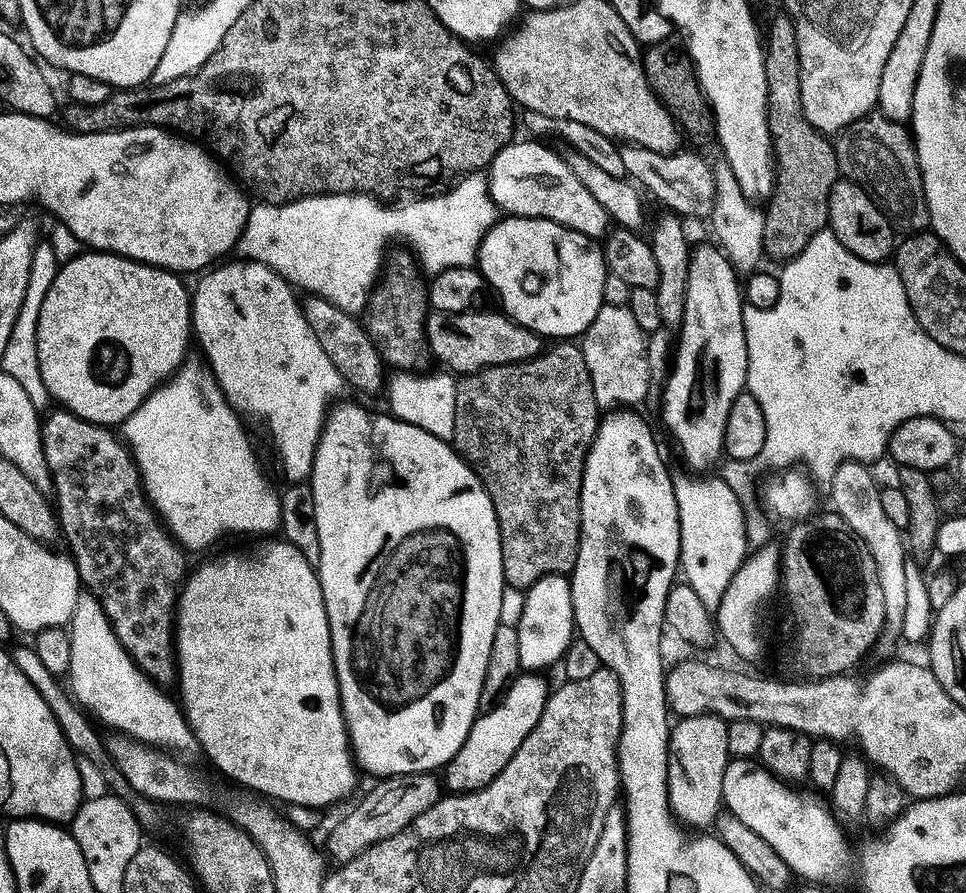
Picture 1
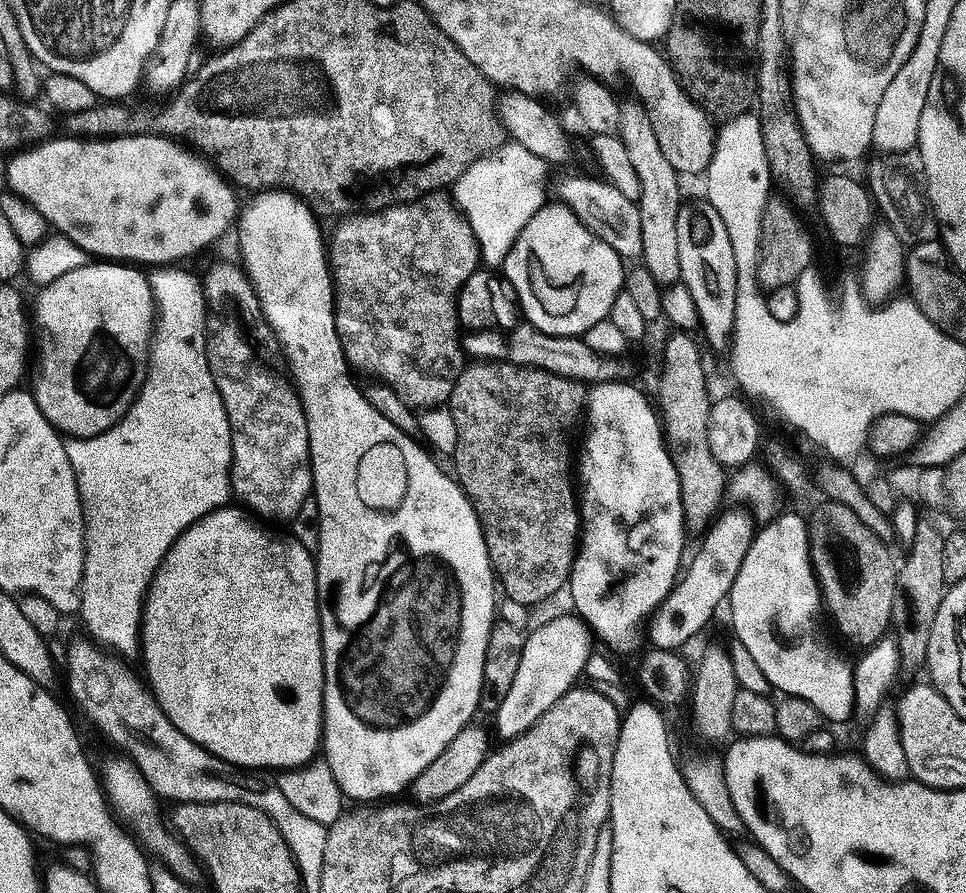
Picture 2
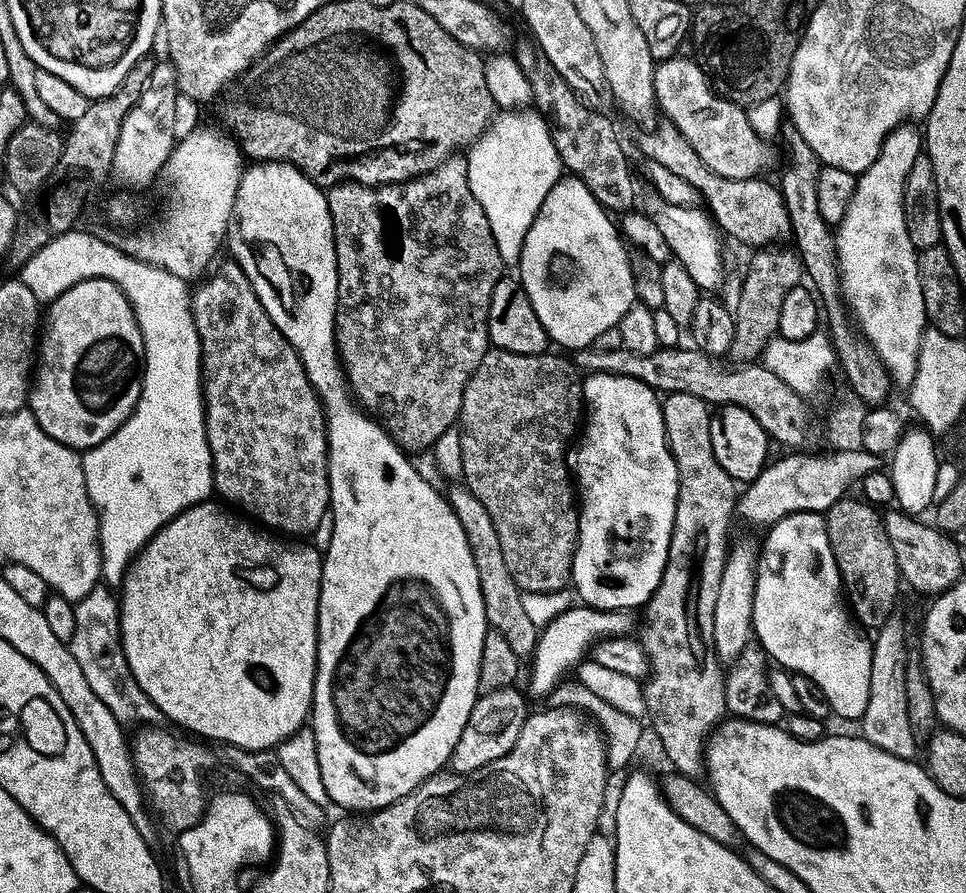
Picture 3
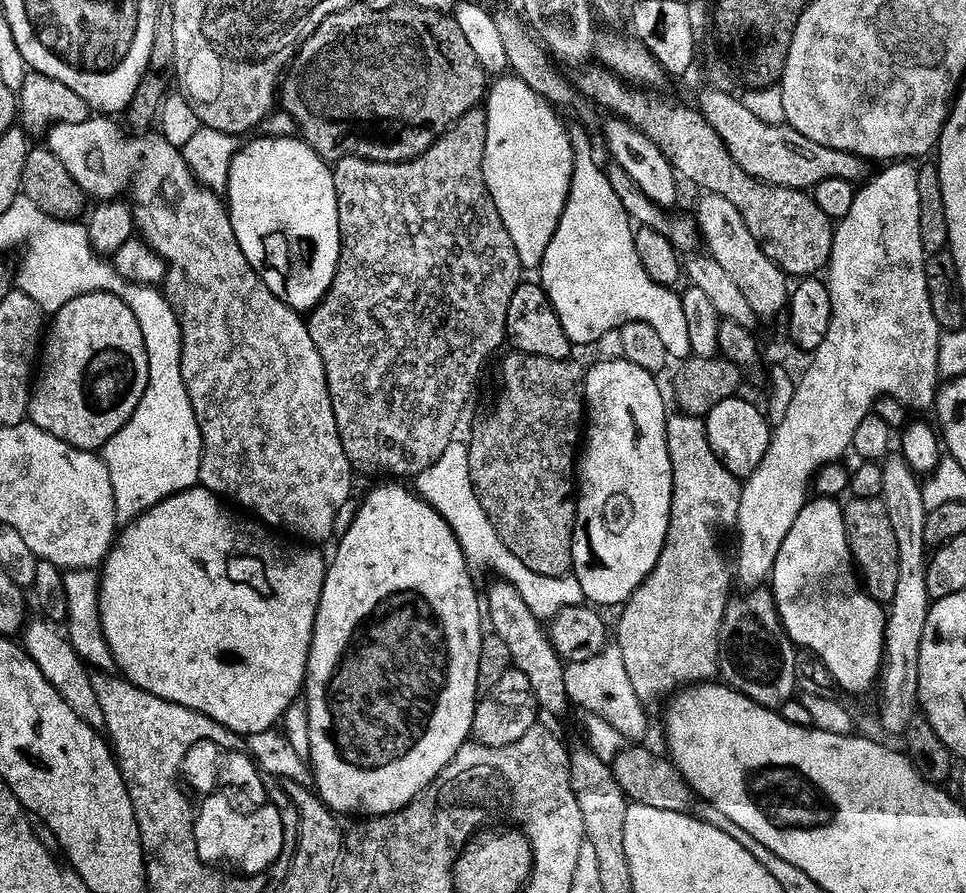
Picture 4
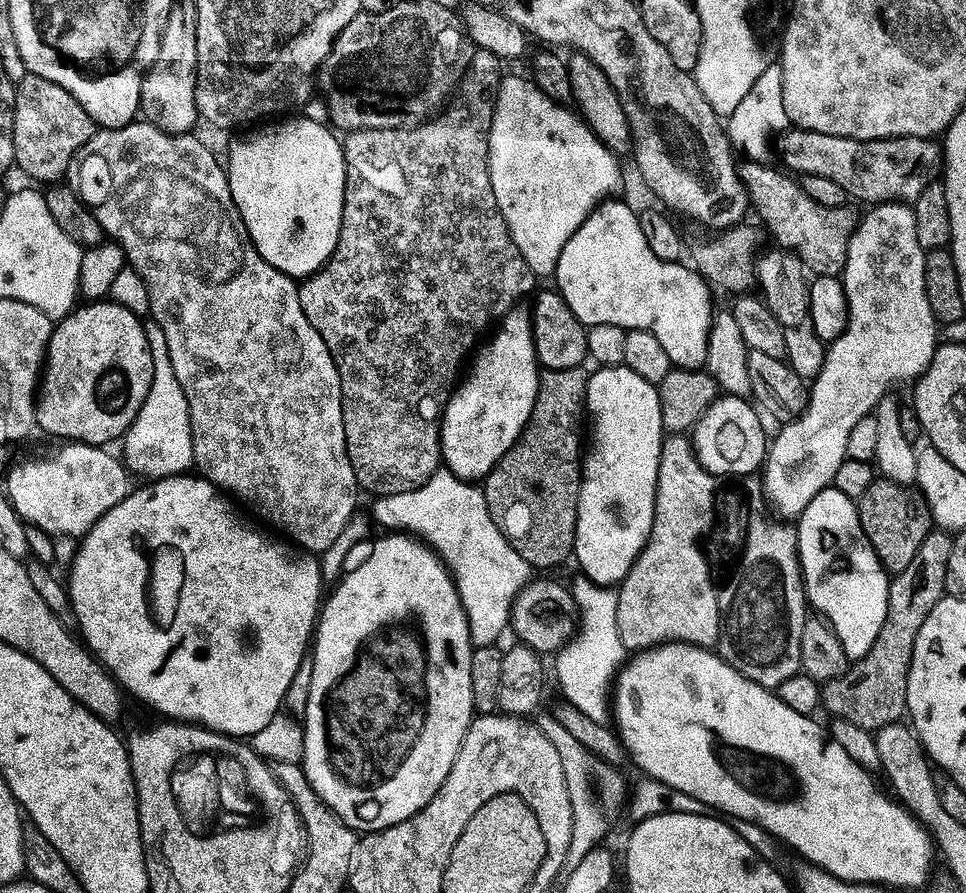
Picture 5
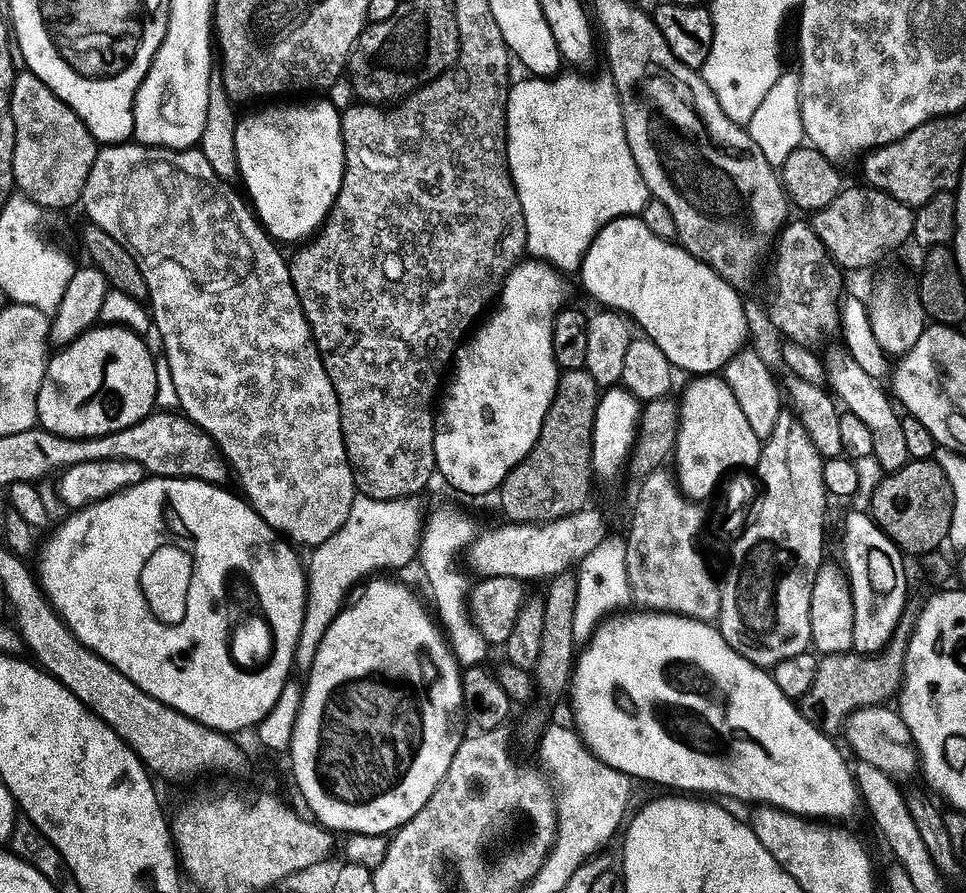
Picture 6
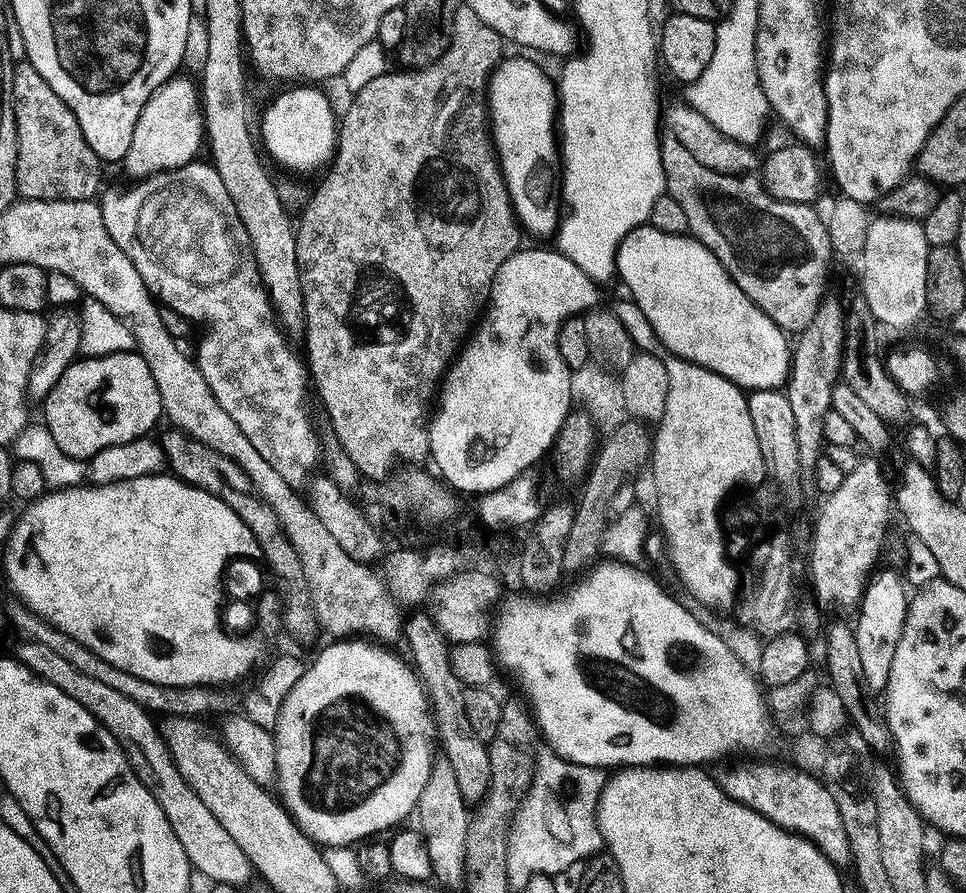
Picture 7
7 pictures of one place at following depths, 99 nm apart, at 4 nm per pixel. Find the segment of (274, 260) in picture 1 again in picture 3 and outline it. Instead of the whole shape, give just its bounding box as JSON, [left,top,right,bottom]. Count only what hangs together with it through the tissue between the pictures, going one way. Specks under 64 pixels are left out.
[466,110,562,265]

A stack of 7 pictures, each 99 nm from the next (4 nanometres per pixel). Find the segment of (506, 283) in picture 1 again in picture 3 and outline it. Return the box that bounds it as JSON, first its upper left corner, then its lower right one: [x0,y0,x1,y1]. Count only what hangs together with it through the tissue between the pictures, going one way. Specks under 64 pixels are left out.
[518,175,638,350]

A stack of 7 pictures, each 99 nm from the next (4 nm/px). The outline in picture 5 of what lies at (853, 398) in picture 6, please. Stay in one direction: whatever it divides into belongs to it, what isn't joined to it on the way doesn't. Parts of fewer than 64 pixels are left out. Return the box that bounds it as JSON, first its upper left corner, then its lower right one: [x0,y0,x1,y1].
[757,248,827,382]

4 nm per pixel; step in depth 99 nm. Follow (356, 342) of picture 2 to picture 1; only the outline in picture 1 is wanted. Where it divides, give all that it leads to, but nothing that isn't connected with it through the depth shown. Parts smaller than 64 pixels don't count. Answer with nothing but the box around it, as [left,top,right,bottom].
[366,272,433,374]

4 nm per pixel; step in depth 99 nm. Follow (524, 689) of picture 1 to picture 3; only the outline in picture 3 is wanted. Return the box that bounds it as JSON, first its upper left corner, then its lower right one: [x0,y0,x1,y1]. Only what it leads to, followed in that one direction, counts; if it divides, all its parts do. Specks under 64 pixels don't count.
[530,606,638,697]

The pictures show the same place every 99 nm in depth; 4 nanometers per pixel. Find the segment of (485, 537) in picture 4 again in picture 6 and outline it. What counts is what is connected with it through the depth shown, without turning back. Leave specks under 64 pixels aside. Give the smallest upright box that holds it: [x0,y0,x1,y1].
[418,512,490,669]

